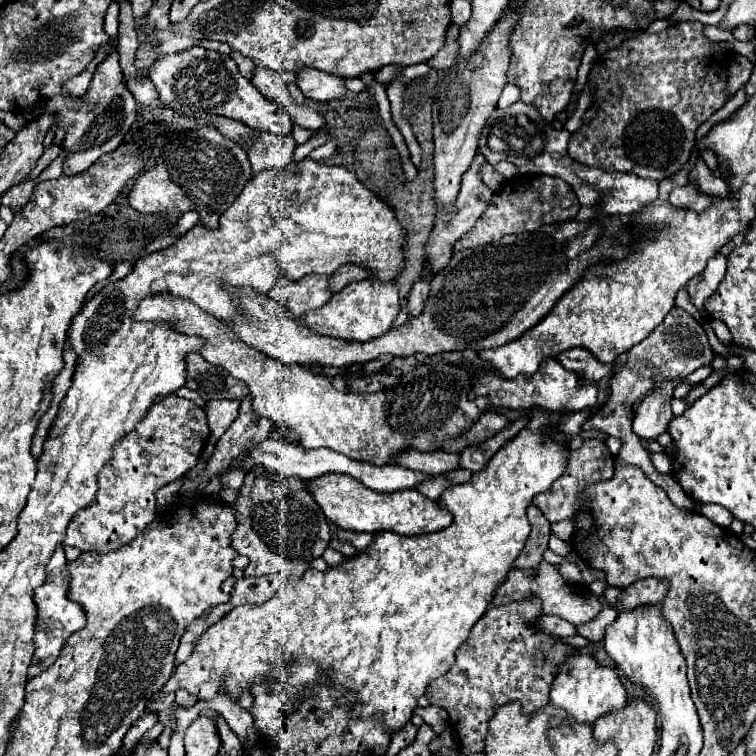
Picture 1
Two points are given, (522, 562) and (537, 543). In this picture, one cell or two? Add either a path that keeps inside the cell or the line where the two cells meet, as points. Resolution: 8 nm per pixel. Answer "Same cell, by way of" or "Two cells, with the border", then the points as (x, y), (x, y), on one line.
Same cell, by way of (535, 555)

